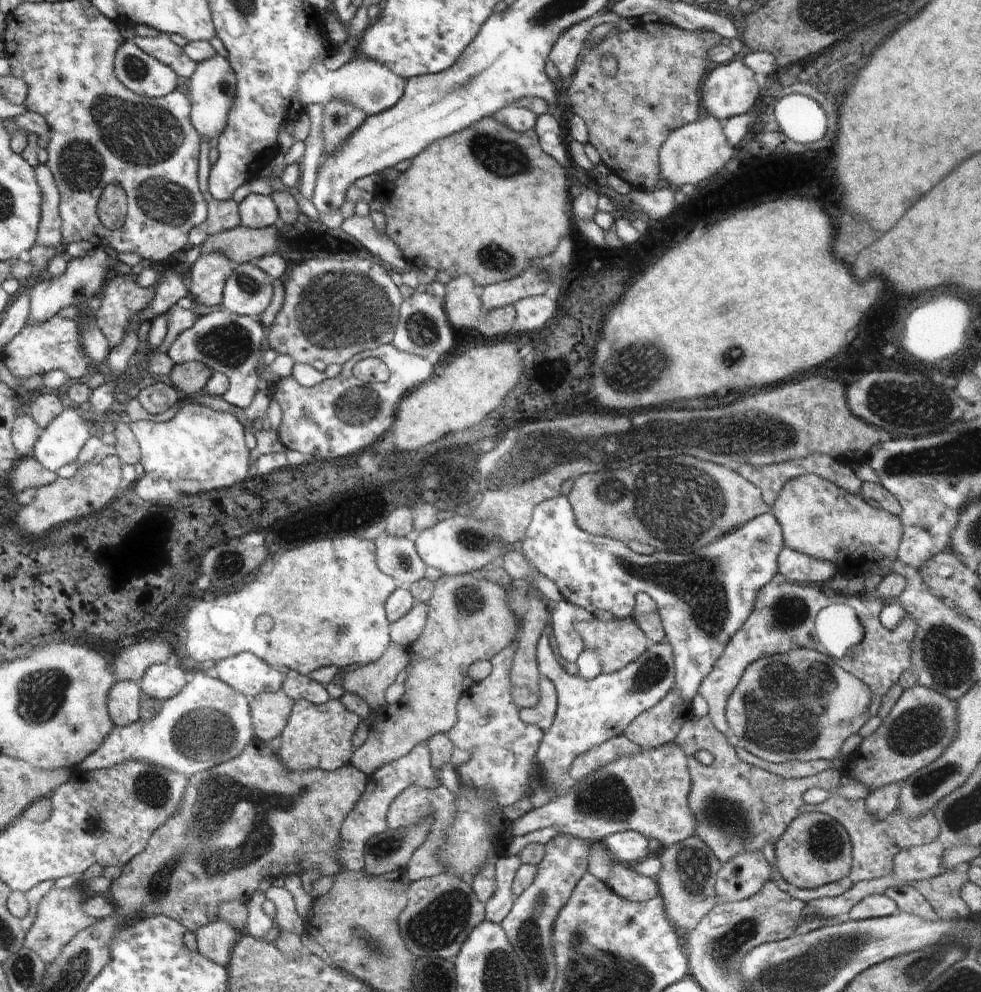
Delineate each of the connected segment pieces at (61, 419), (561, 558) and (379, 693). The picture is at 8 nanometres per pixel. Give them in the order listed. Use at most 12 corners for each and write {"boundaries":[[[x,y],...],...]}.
{"boundaries":[[[81,408],[40,430],[31,456],[56,472],[91,437]],[[567,496],[517,546],[561,598],[632,617],[652,597],[689,704],[773,580],[770,512],[692,554],[641,555]],[[390,641],[378,660],[346,673],[341,686],[375,712],[407,668],[409,649]]]}

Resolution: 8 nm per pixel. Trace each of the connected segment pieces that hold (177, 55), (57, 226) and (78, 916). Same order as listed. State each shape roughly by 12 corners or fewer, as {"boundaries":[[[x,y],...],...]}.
{"boundaries":[[[166,33],[132,41],[168,65],[182,82],[197,63]],[[45,164],[36,167],[41,219],[35,244],[61,249],[60,195]],[[53,886],[23,946],[53,963],[96,921],[78,887]]]}

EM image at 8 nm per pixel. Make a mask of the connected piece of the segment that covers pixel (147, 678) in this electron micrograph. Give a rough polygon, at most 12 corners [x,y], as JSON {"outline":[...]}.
{"outline":[[174,661],[146,669],[142,692],[163,701],[184,688],[185,669]]}

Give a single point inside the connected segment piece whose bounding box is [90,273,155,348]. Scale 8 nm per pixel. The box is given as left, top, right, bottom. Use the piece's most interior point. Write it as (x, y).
(122, 296)

